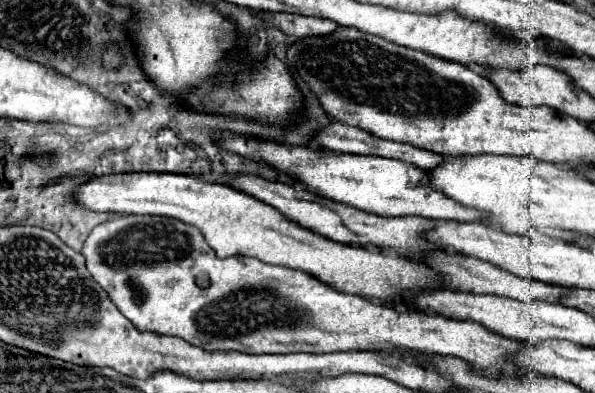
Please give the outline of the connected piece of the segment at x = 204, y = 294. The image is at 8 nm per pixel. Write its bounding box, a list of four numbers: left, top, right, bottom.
[82,216,522,374]

